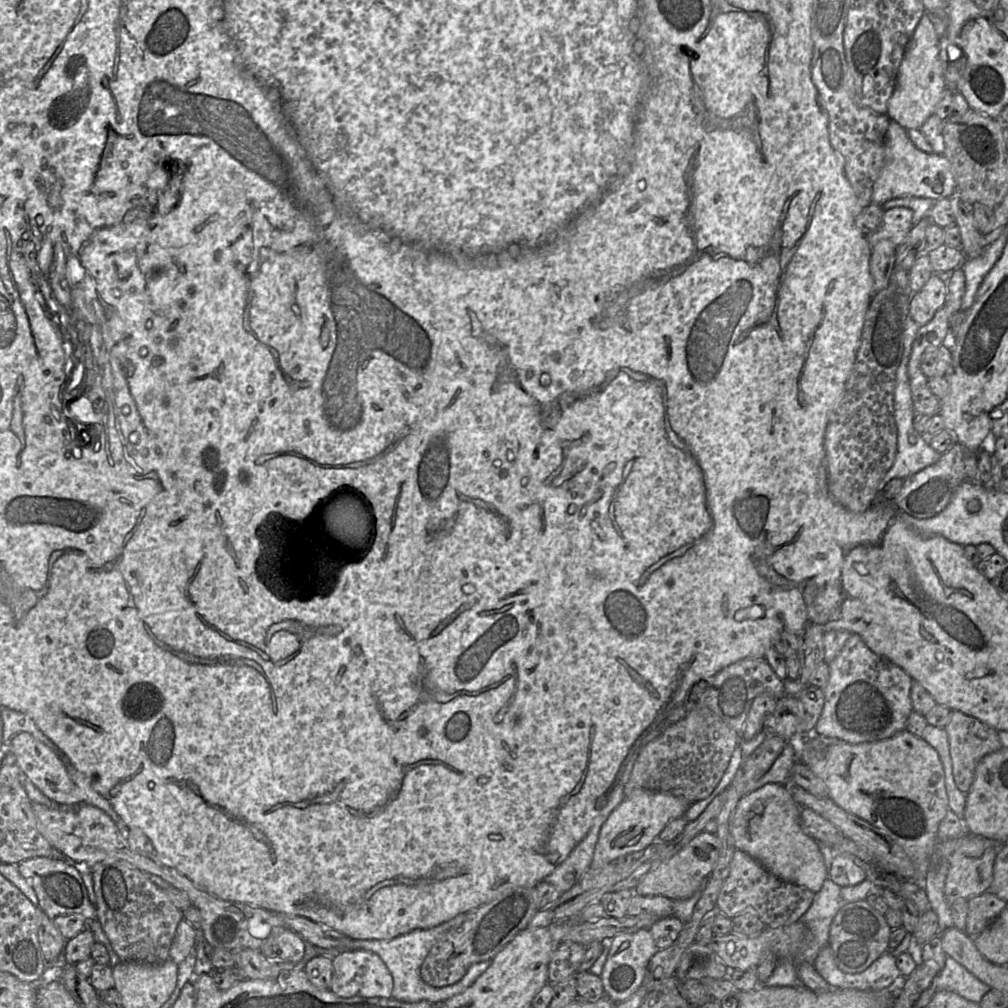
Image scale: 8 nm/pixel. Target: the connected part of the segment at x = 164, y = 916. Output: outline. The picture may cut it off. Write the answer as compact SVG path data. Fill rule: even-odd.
M113 862L113 863L97 863L91 868L91 873L93 876L94 882L94 892L96 895L96 909L97 909L97 920L100 922L100 925L108 937L110 944L114 952L118 955L121 961L123 962L145 962L149 964L162 964L169 959L169 950L172 944L172 941L175 936L175 932L180 921L183 920L183 911L177 908L169 899L167 894L157 887L151 880L148 878L147 874L141 870L135 868L134 866L126 862Z

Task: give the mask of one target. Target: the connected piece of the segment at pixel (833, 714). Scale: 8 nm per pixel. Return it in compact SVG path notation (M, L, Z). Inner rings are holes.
M856 633L850 634L841 652L828 666L830 677L823 688L824 708L812 733L860 744L887 739L906 729L907 719L913 711L910 691L914 680L901 667L873 652Z

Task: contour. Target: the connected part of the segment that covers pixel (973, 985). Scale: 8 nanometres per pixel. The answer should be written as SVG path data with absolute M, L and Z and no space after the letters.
M950 956L946 957L944 967L935 977L935 987L936 991L951 991L974 1003L979 1003L991 990Z

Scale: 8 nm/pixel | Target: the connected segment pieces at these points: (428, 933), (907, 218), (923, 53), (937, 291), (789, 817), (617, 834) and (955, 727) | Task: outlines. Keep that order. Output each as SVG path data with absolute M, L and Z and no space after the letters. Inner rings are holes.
M460 913L453 917L452 919L441 923L439 925L414 929L406 934L397 936L391 940L355 940L349 941L349 946L346 949L340 950L329 950L321 947L313 946L311 944L305 944L305 954L301 962L296 964L298 969L304 969L308 961L316 956L326 956L333 959L337 953L344 951L354 951L354 950L368 950L377 954L389 969L393 978L393 990L391 997L395 1000L415 1003L419 1001L427 1001L433 1005L439 1005L455 995L464 992L468 987L470 987L479 977L483 974L489 967L490 961L482 961L473 964L467 970L465 975L456 983L445 986L445 987L434 987L428 985L423 981L420 975L420 968L425 960L430 949L434 945L435 941L446 931L458 927L461 925L466 918L465 913Z
M906 207L886 209L879 228L869 235L864 235L869 247L881 240L889 240L899 246L913 227L912 217L912 211Z
M925 10L907 44L898 70L894 92L888 101L886 115L906 130L920 129L934 114L947 86L940 61L940 40Z
M933 273L922 289L911 296L909 315L919 326L927 324L937 310L944 306L946 295L946 279Z
M766 784L738 802L732 837L735 848L754 858L775 877L817 893L829 877L828 869L817 842L802 830L800 808L783 784Z
M639 789L634 791L611 812L603 824L589 868L599 868L621 856L643 852L672 820L684 816L692 803L670 794Z
M951 710L950 719L944 729L948 734L954 781L957 788L967 795L974 781L979 761L984 756L1003 748L998 735L999 731L957 710Z

